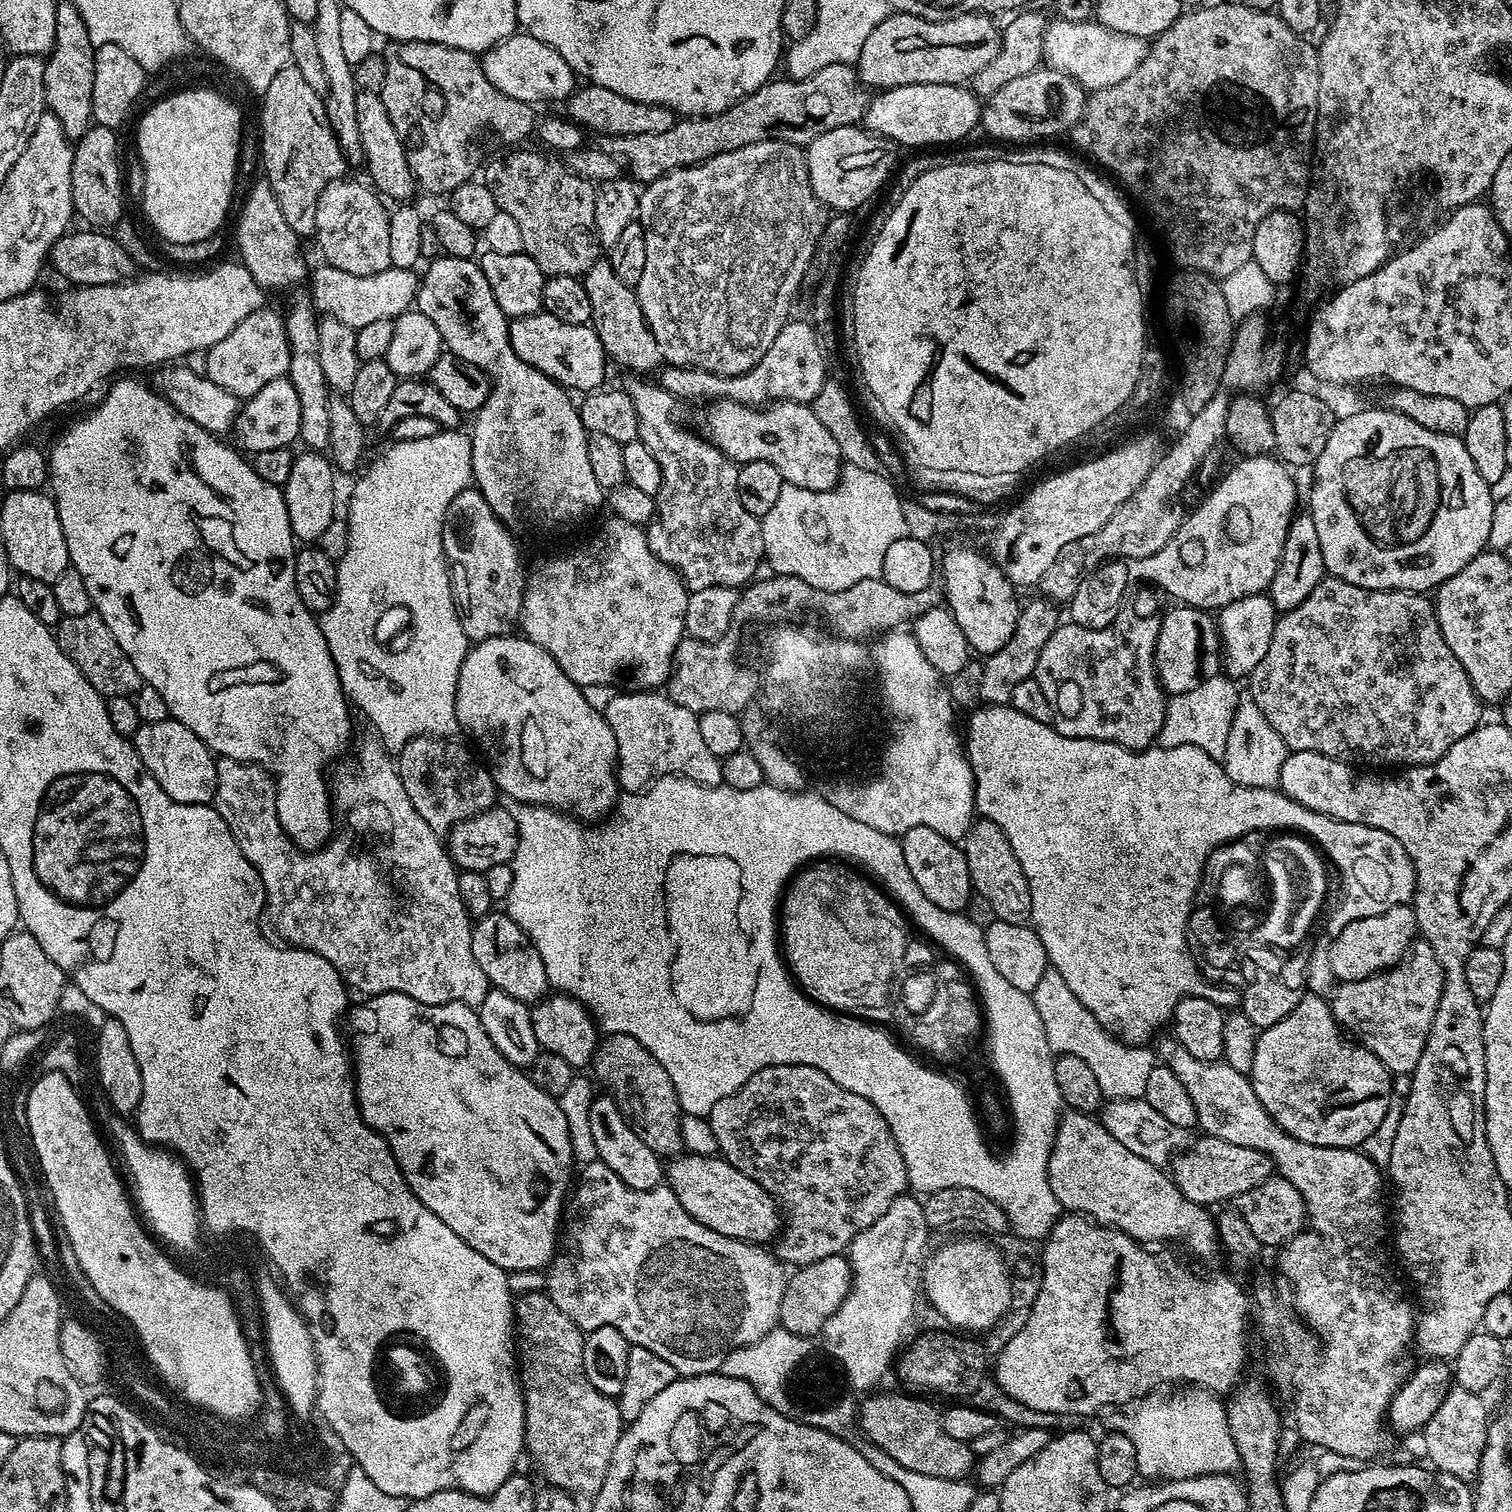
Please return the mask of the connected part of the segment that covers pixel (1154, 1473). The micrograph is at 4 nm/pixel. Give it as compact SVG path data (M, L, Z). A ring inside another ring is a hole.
M1199 1386L1185 1387L1185 1392L1173 1396L1152 1394L1139 1405L1140 1409L1132 1416L1130 1435L1136 1451L1136 1471L1144 1478L1163 1478L1165 1481L1194 1478L1200 1475L1235 1473L1241 1467L1240 1455L1230 1434L1227 1412L1220 1416L1225 1401L1215 1392Z

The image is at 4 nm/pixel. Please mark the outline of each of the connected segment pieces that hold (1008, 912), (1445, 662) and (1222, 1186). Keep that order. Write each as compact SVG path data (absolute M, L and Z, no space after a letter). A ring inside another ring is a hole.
M977 819L965 834L962 847L972 887L994 905L996 919L1015 924L1027 921L1032 911L1030 886L1014 854L1014 846L1010 846L1010 838L1006 838L1002 826L998 826L993 820Z
M1326 578L1321 584L1314 586L1314 590L1310 590L1310 594L1302 603L1298 606L1294 606L1294 610L1283 613L1283 615L1277 619L1274 638L1270 642L1270 650L1266 650L1266 658L1262 658L1262 662L1258 662L1258 666L1254 666L1252 675L1247 677L1246 684L1248 684L1248 690L1246 690L1247 695L1258 704L1259 710L1262 710L1262 714L1266 716L1266 720L1270 722L1270 726L1284 739L1285 746L1289 750L1292 752L1317 752L1318 754L1326 754L1330 758L1343 760L1353 766L1368 766L1364 764L1400 764L1396 766L1433 764L1436 760L1441 760L1446 754L1446 750L1450 750L1450 746L1454 746L1454 742L1466 738L1466 734L1473 732L1474 729L1480 727L1482 723L1482 717L1480 717L1482 701L1480 697L1476 695L1476 688L1466 674L1462 662L1458 662L1458 658L1454 658L1454 650L1450 650L1450 646L1446 644L1446 638L1442 636L1442 630L1436 621L1436 610L1433 601L1429 599L1427 595L1414 592L1402 592L1399 590L1373 590L1371 588L1363 588L1362 586L1354 586L1350 582L1337 580L1335 578Z
M1204 1134L1201 1137L1196 1145L1185 1147L1170 1168L1170 1175L1180 1187L1180 1193L1190 1202L1220 1206L1224 1204L1223 1200L1235 1201L1246 1190L1272 1179L1274 1165L1270 1156L1246 1146L1234 1146L1234 1142L1226 1142L1217 1136Z

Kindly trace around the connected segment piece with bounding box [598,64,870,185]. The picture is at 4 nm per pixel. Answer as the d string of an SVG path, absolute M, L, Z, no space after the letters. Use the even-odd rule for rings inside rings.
M852 64L830 65L802 80L773 78L754 94L717 116L680 118L673 122L670 130L662 130L658 134L605 135L598 147L621 166L626 166L627 175L633 181L646 185L667 172L692 168L723 152L742 150L744 146L763 140L782 140L792 146L807 146L811 140L830 130L863 121L869 99L869 93L860 83Z

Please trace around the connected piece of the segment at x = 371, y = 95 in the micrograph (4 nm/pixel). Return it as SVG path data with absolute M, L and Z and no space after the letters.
M357 92L356 113L358 114L358 138L360 139L360 150L362 161L368 167L368 176L371 187L381 197L389 200L400 200L396 202L408 202L412 195L417 195L416 179L412 177L404 147L386 114L384 104L380 100L379 92Z

